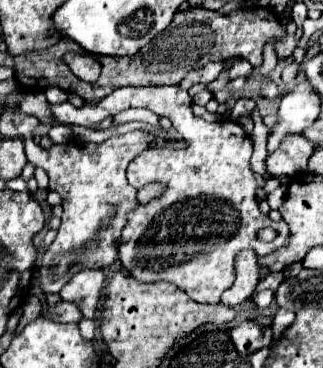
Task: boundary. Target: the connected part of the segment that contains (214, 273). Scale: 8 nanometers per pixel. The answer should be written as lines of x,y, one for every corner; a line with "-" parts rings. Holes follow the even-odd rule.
119,87
111,95
107,95
99,105
85,103
81,109
77,109
67,101
61,105
49,105
49,111
53,115
55,125
83,125
89,129
97,129
97,125
103,119
113,117
129,108
151,109
155,115
163,115
171,119
171,123
185,137
189,147
187,149
151,148
141,153
139,157
135,157
133,163
128,166
127,180
136,189
142,188
151,181
167,183
167,189
161,193
161,197
150,201
149,205
139,205
137,209
133,209
133,213
129,213
127,227
123,229
123,235
121,235
119,259
127,269
127,273
141,283
171,281
179,289
183,289
193,301
217,305
221,299
221,293
229,289
235,281
233,261
237,253
245,247
253,247
259,257
267,255
279,249
287,241
289,229
285,223
273,223
267,215
261,213
257,205
257,197
255,197
257,183
249,165
253,143
245,133
245,129
235,121
207,123
191,111
191,104
191,97
179,87
-
265,227
271,227
277,231
275,241
271,243
257,241
257,233

